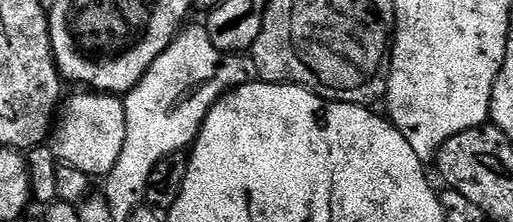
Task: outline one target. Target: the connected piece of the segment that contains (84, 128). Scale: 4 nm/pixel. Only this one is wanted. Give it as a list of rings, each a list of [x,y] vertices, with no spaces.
[[[99,92],[80,93],[84,94],[74,95],[59,107],[50,146],[63,165],[78,168],[78,172],[89,176],[107,176],[114,164],[118,164],[118,156],[122,156],[126,144],[124,98]]]

